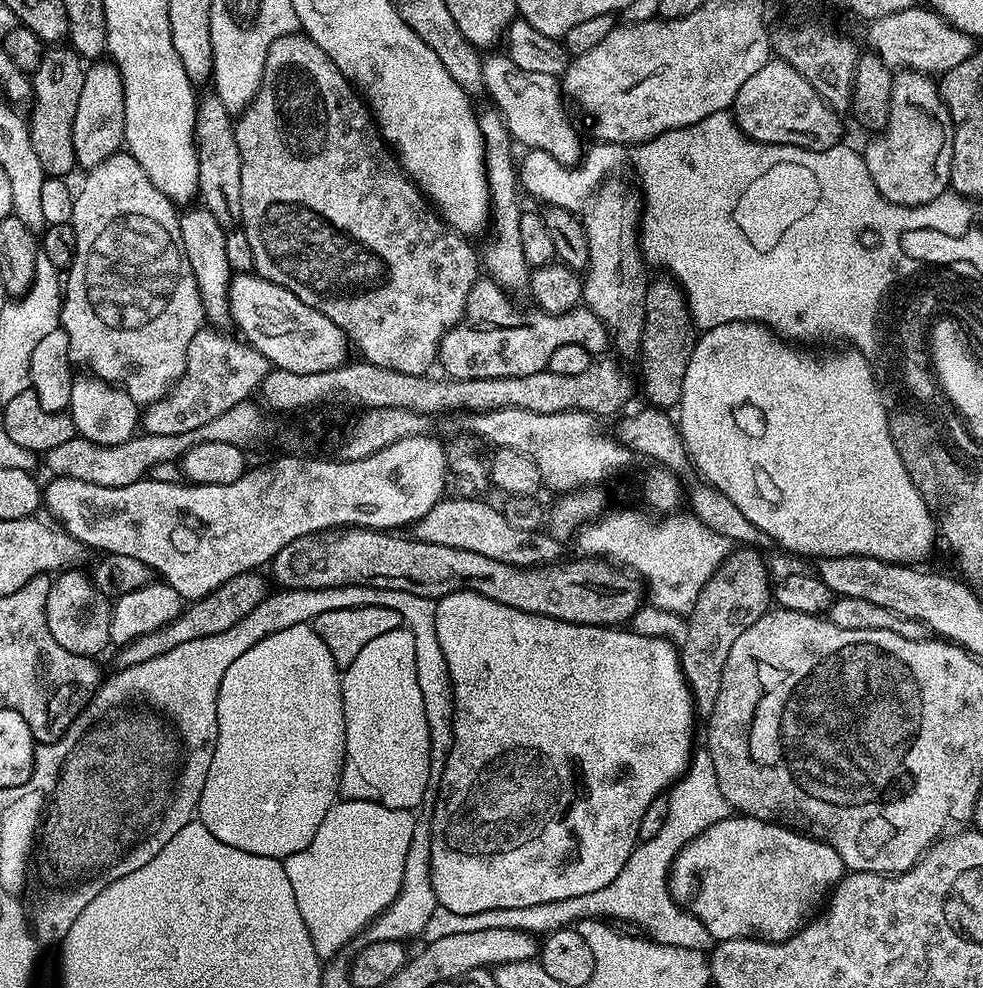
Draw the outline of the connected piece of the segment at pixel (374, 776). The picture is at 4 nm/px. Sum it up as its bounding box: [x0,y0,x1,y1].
[339,626,434,804]

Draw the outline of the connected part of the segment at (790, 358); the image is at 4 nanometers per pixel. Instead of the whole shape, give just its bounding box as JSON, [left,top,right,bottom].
[678,324,938,566]

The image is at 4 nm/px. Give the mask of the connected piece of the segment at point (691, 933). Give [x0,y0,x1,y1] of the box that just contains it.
[422,748,732,951]

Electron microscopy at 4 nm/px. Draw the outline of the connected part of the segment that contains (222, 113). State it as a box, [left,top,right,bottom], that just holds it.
[196,94,242,229]

